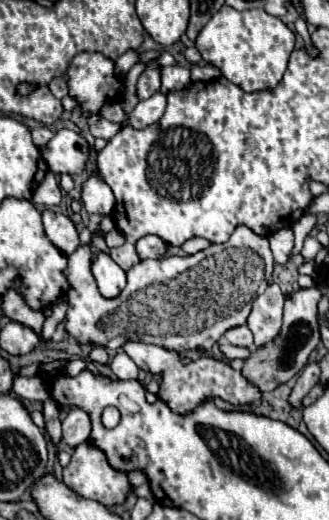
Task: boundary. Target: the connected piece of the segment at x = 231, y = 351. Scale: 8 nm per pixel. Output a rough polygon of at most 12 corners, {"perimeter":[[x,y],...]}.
{"perimeter":[[222,338],[220,350],[226,360],[248,358],[252,348],[230,346]]}

